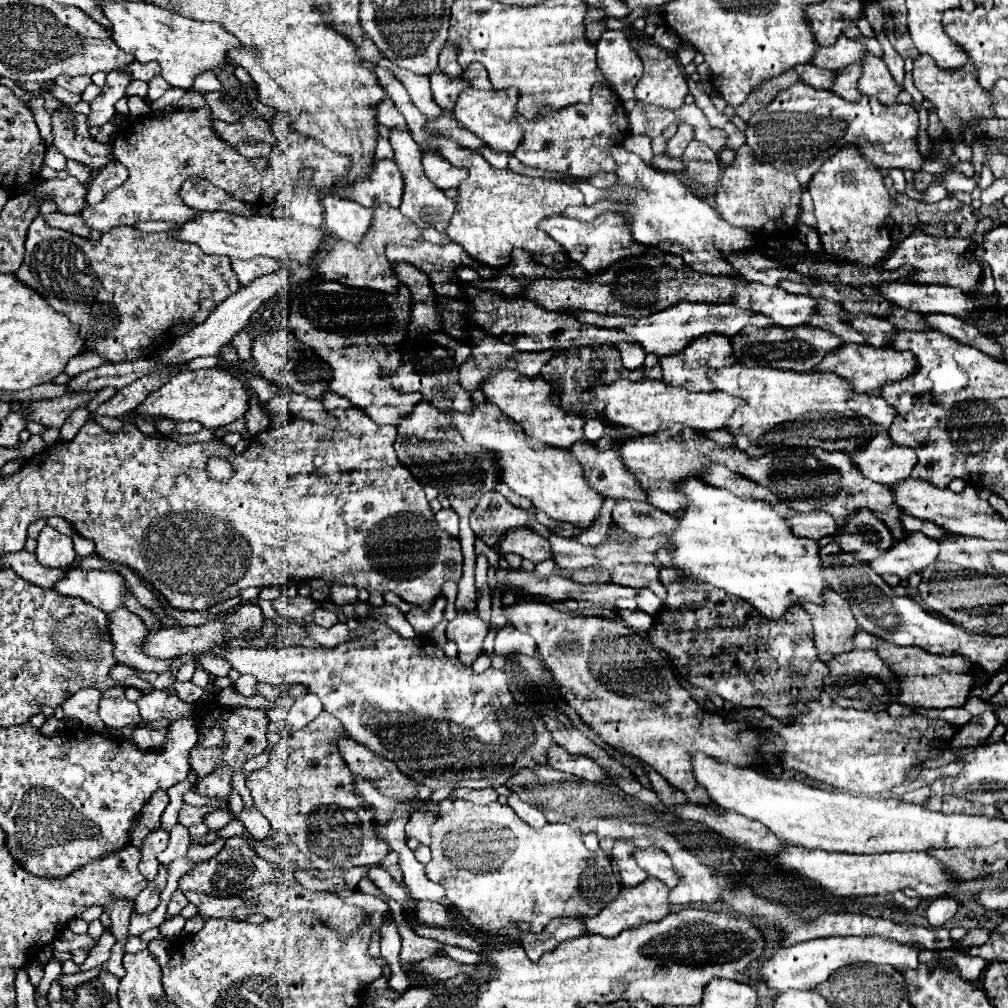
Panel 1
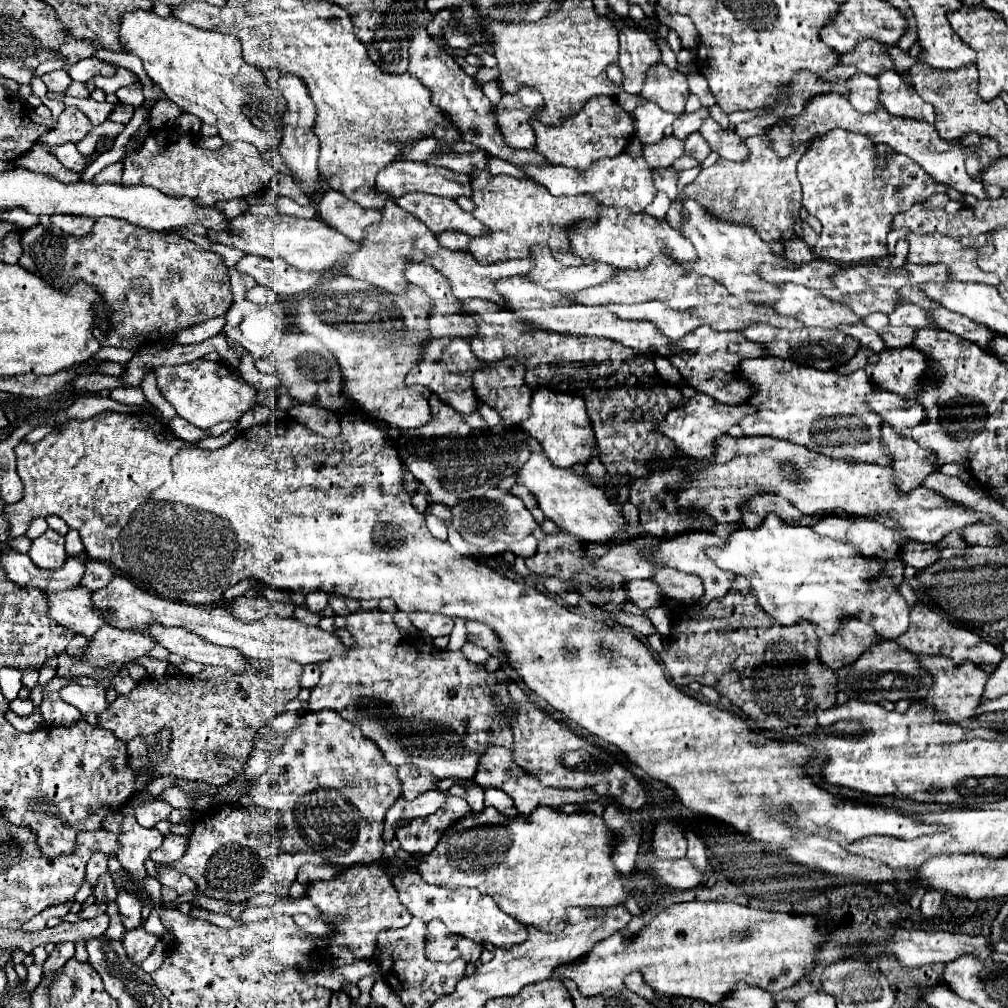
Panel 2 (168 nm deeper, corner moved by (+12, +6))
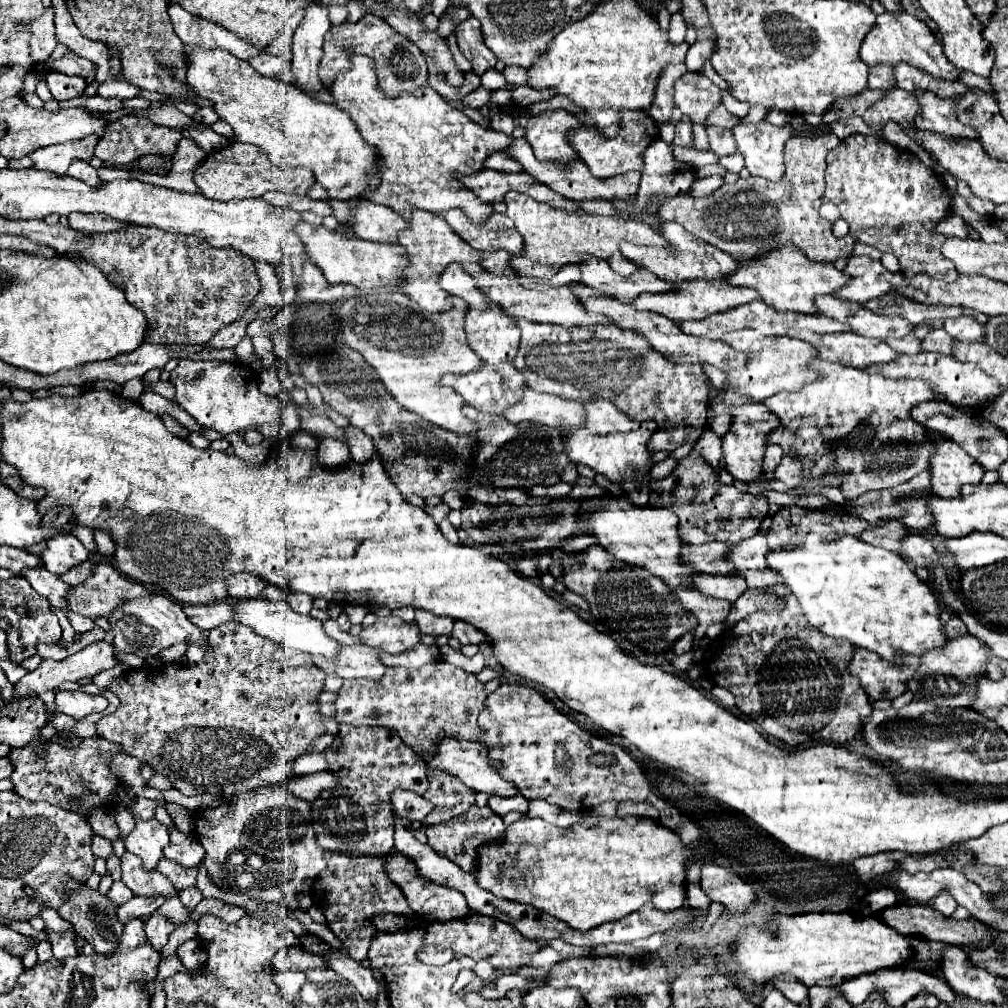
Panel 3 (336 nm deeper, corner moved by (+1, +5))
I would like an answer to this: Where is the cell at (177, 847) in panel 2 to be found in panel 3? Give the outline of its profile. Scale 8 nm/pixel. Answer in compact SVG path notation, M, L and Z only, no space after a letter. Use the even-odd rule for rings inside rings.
M187 837L179 845L171 843L169 847L165 847L163 853L165 853L167 859L179 863L181 867L197 867L205 857L205 851L203 851L203 847L199 845L199 841L195 837Z

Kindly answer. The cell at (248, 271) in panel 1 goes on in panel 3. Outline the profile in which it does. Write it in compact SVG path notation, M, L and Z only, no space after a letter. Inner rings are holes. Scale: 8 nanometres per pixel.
M303 263L303 273L299 285L295 285L295 291L301 301L311 301L311 303L323 303L323 301L345 301L351 297L357 297L357 289L353 285L331 285L323 277L323 273L311 263Z

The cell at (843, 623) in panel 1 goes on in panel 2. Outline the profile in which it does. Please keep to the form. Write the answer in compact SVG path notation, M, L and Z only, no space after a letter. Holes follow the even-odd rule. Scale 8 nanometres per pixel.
M848 618L842 622L840 634L820 634L820 660L824 666L832 670L840 670L840 666L848 666L856 662L864 650L870 650L878 642L876 630L870 624L860 622L856 618Z

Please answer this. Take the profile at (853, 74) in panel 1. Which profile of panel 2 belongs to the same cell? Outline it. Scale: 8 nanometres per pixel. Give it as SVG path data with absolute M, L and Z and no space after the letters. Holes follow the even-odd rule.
M856 74L852 80L848 80L848 88L850 88L850 104L862 112L862 114L870 114L872 110L880 110L880 84L876 84L876 78L868 76L868 74Z

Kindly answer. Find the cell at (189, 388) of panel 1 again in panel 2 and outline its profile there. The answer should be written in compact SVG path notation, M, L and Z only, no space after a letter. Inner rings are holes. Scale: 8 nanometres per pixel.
M202 358L180 366L160 366L156 374L158 388L168 404L172 404L176 414L202 430L208 430L222 420L238 422L240 416L256 404L256 390L244 380L236 378L230 368L220 362L210 362Z

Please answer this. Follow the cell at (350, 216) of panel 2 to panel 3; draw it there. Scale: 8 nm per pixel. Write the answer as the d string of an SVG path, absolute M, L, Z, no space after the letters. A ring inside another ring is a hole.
M355 199L355 215L349 219L353 235L367 241L395 243L397 233L407 227L407 221L393 209L375 205L367 199Z

